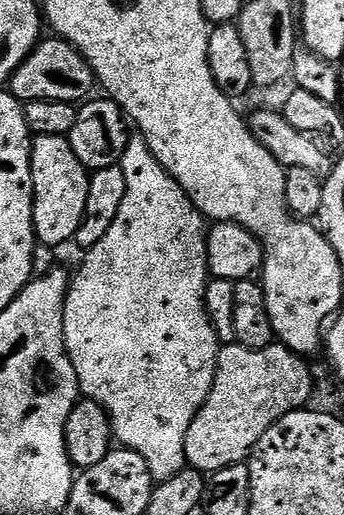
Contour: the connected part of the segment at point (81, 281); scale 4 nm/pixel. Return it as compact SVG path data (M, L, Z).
M140 136L130 137L127 148L123 152L119 163L123 176L127 176L127 192L123 196L123 204L119 204L119 216L115 216L115 224L107 228L107 236L99 240L84 255L81 267L77 275L72 275L69 283L69 290L65 294L65 311L63 312L63 332L65 333L65 347L69 353L71 364L75 368L75 376L79 380L81 394L90 402L97 402L105 409L109 417L109 426L113 430L113 438L116 439L124 449L134 450L143 456L147 462L147 468L153 477L154 483L165 482L179 471L186 469L185 441L187 440L187 428L191 428L191 420L203 408L207 396L211 392L211 384L215 380L217 371L217 351L219 343L217 333L209 319L209 313L205 307L205 290L209 287L211 275L209 272L209 261L207 260L207 219L195 207L193 201L186 196L183 188L169 175L155 160L151 148Z

